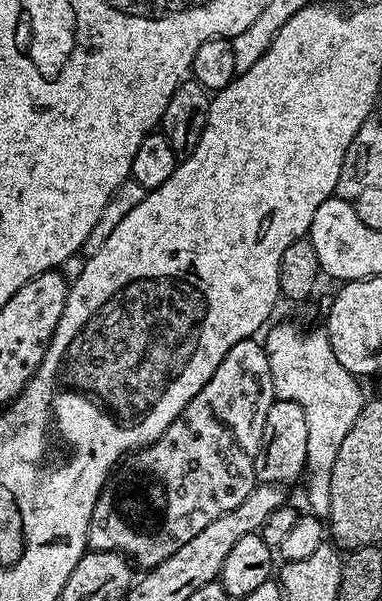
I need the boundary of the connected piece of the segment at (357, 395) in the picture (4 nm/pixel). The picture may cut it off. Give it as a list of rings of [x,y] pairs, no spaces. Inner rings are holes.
[[[278,324],[270,330],[265,333],[263,347],[270,364],[273,397],[277,401],[290,400],[298,404],[306,415],[306,498],[309,513],[324,520],[330,512],[330,469],[342,441],[346,440],[351,425],[364,407],[366,396],[362,394],[359,379],[344,369],[334,356],[323,329],[302,335],[292,324]]]

